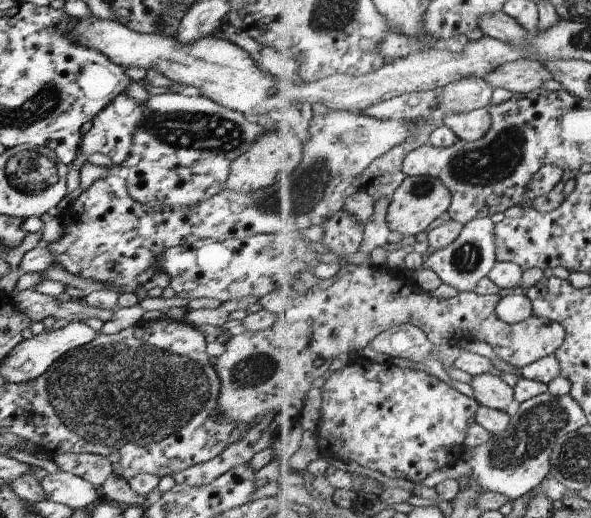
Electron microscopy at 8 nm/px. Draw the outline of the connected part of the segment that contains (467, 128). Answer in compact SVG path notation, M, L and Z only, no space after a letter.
M490 108L446 114L441 121L441 124L448 126L460 139L466 141L483 138L491 129L491 123Z

